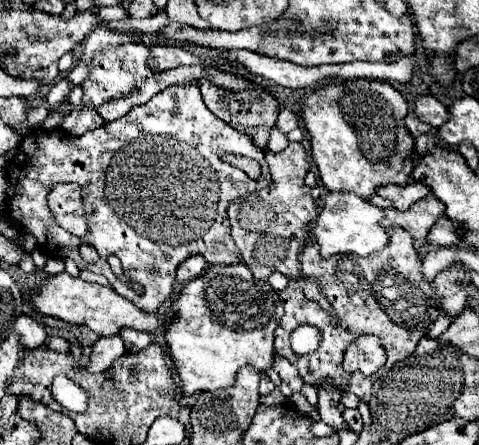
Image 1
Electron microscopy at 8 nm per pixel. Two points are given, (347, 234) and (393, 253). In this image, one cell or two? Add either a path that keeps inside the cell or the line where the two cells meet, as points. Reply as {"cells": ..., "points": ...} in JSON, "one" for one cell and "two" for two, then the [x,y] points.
{"cells":"two","points":[[312,240],[318,243],[319,255],[325,259],[330,259],[332,256],[340,254],[366,257],[374,252],[383,250],[388,245],[387,231]]}

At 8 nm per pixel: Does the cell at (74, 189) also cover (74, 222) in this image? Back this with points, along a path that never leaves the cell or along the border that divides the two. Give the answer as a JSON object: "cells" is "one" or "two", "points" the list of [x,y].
{"cells":"one","points":[[53,204],[64,220]]}

